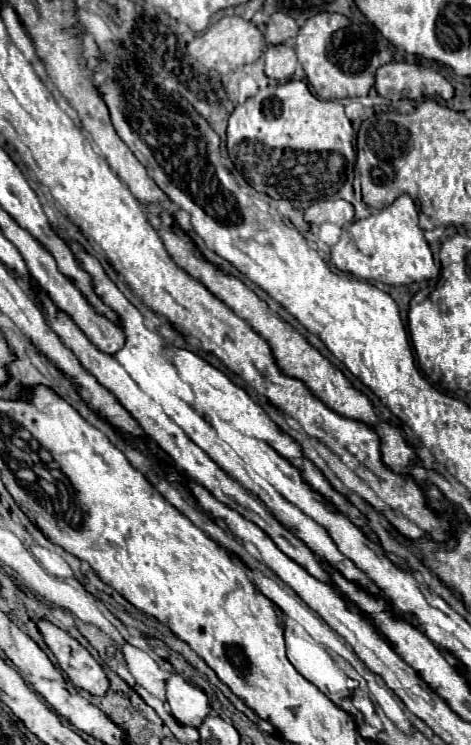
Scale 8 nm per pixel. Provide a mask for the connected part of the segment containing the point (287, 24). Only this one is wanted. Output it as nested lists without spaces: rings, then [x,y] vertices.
[[[277,12],[269,18],[267,22],[267,30],[265,30],[265,40],[269,44],[283,44],[283,42],[293,42],[293,38],[297,36],[299,26],[295,24],[295,20],[283,12]]]

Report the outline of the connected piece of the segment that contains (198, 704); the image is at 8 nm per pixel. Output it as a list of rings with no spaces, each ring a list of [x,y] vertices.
[[[179,674],[169,676],[165,690],[171,714],[177,718],[177,722],[197,728],[209,714],[209,698],[205,692],[185,682]]]

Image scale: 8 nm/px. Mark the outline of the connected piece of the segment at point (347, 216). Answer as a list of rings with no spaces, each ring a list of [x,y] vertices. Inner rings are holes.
[[[330,198],[317,201],[305,210],[305,220],[317,226],[323,222],[347,226],[353,220],[353,206],[343,199]]]

